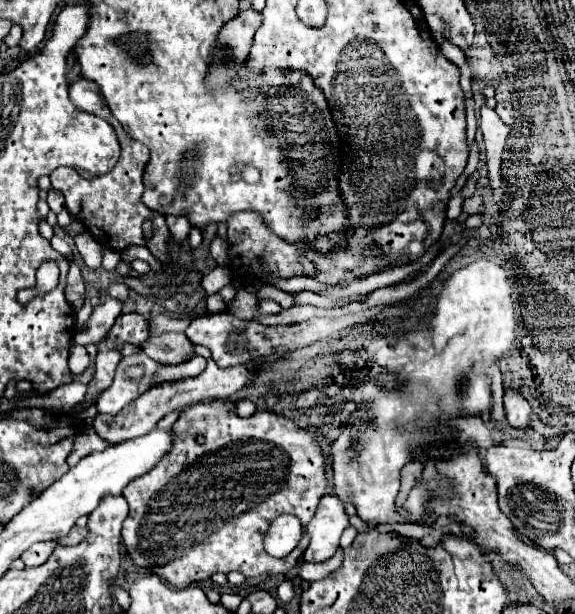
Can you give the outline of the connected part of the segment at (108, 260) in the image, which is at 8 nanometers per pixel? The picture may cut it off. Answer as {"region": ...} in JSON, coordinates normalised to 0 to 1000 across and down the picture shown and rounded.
{"region":[[[181,406],[176,435],[186,441],[200,440],[202,432],[209,428],[209,423],[209,412],[202,412],[202,409],[195,409],[195,406]]]}

